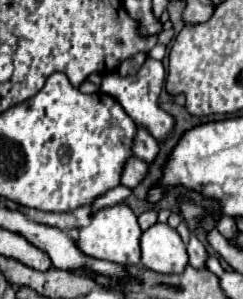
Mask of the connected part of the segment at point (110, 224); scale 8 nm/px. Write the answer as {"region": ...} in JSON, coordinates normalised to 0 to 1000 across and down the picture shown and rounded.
{"region":[[[469,686],[469,692],[436,692],[403,712],[379,719],[379,746],[362,759],[329,759],[329,806],[321,826],[395,866],[436,866],[486,886],[568,886],[576,880],[576,793],[584,793],[584,766],[568,753],[560,719],[543,712],[543,699],[527,686]]]}

